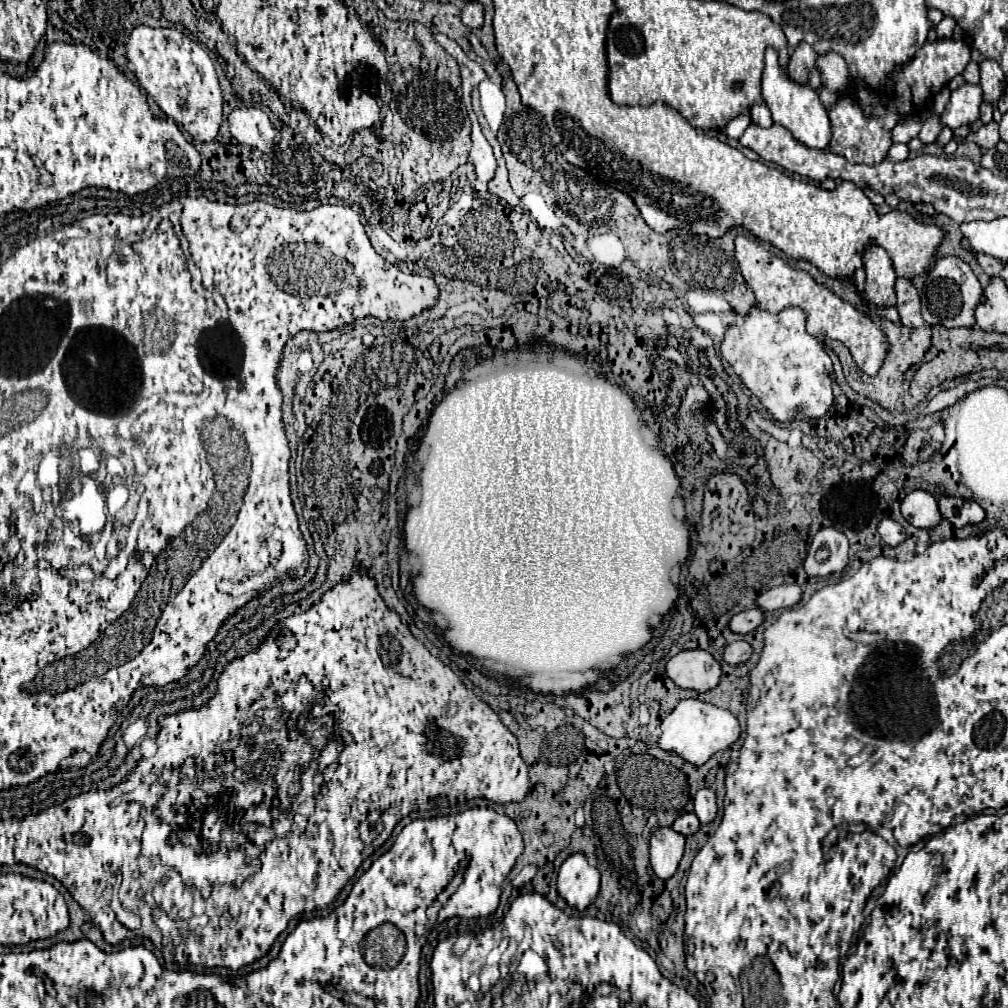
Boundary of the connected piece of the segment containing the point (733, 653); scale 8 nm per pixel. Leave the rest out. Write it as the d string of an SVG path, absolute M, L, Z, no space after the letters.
M744 640L728 644L724 650L724 662L728 662L728 664L742 664L742 662L750 660L750 656L752 656L752 646Z

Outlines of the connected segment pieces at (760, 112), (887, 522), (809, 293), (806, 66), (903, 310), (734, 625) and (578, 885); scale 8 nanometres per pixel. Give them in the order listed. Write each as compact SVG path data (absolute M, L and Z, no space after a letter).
M754 104L752 110L750 110L750 118L752 118L752 124L756 126L762 126L762 128L768 128L772 126L772 118L770 118L770 110L766 104Z
M884 518L878 524L878 534L882 536L884 544L888 544L888 546L898 546L898 544L902 544L906 540L906 532L904 532L902 524L898 524L892 518Z
M748 234L736 236L736 260L740 264L740 270L742 270L746 284L756 294L760 310L776 314L776 312L790 308L790 306L800 308L806 314L806 330L812 336L816 336L820 330L824 330L828 338L842 342L852 352L856 364L866 374L874 376L878 372L878 368L882 366L882 360L888 352L886 338L882 336L880 328L874 322L870 322L866 316L862 316L850 302L840 300L826 286L816 284L808 272L794 270L782 258L776 258L774 254L770 254L766 248L762 248L758 244L756 238L752 238Z
M800 44L790 56L790 64L788 64L790 80L794 80L796 84L808 84L810 70L814 70L816 66L816 58L818 54L814 52L814 48L810 48L808 44Z
M896 280L896 296L898 296L898 314L904 326L922 328L926 326L921 314L920 296L910 280Z
M752 608L752 610L740 612L732 618L730 620L730 630L736 632L736 634L748 634L748 632L756 630L762 622L764 622L764 612L760 608Z
M572 854L558 872L556 890L568 906L576 910L588 908L600 888L600 872L584 854Z

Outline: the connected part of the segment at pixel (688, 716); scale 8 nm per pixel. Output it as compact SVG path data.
M682 700L660 724L662 736L658 740L660 748L672 750L680 754L690 764L704 764L712 754L726 750L732 746L740 736L740 724L736 716L724 708L718 708L714 704L702 702L702 700Z

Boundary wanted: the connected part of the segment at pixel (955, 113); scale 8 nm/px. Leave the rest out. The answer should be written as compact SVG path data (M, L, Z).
M964 84L952 92L950 102L940 114L940 124L952 130L970 124L980 118L978 112L980 104L982 104L982 88L978 84Z

